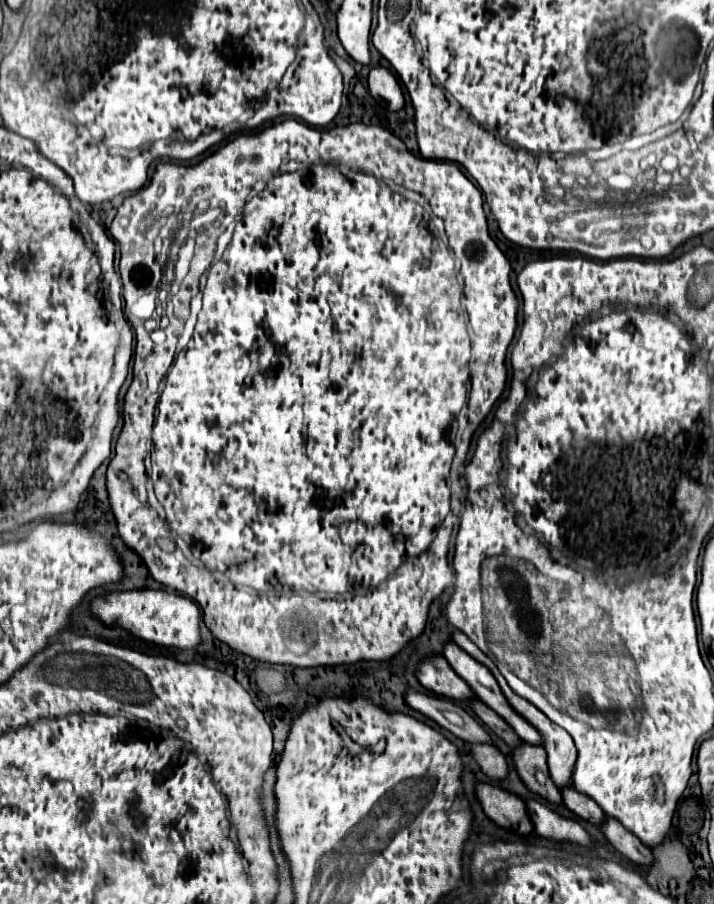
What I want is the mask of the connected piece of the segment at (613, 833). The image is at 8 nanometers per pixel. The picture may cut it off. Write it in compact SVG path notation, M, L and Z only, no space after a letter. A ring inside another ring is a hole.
M606 817L600 829L606 835L606 839L634 863L640 863L640 865L652 863L652 851L634 833L630 833L624 825L620 825L620 821L616 821L614 817Z

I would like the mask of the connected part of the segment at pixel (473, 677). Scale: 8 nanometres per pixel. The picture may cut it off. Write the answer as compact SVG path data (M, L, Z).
M448 641L442 647L442 655L446 657L446 661L454 669L454 673L468 683L472 693L482 703L486 703L492 711L496 711L514 729L514 733L522 741L540 745L540 735L536 733L536 729L532 729L532 725L528 725L522 717L518 717L518 713L514 713L514 709L508 705L508 701L504 701L494 675L482 663L472 659L464 649L460 649L452 641Z

